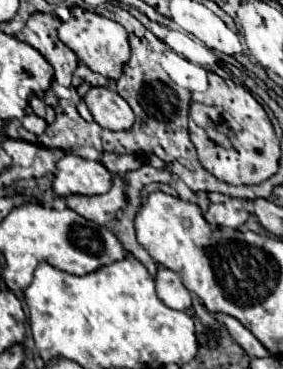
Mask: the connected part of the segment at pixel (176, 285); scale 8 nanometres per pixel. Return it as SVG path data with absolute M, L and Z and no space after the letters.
M160 265L154 277L154 283L156 283L156 293L164 305L168 305L170 309L180 309L180 311L190 309L190 299L192 299L190 291L184 287L178 273Z

